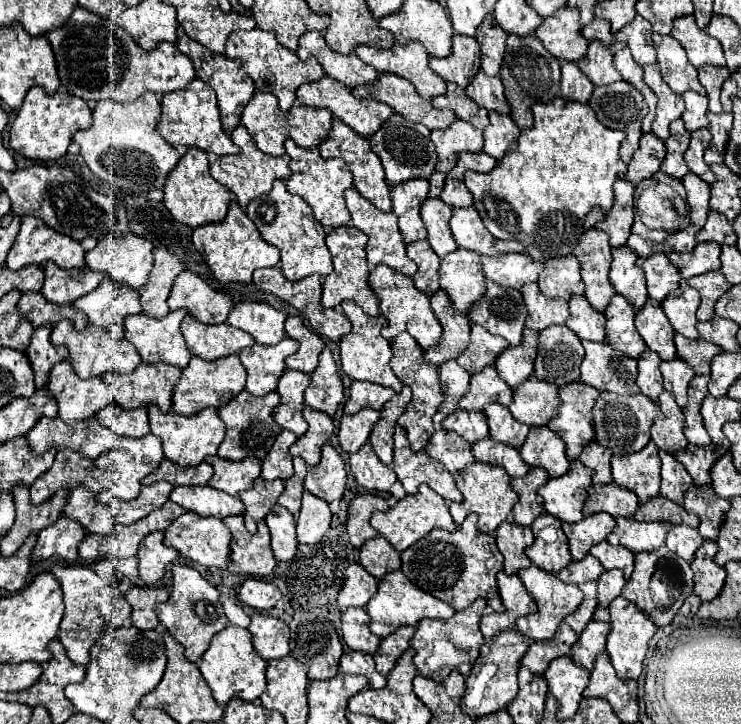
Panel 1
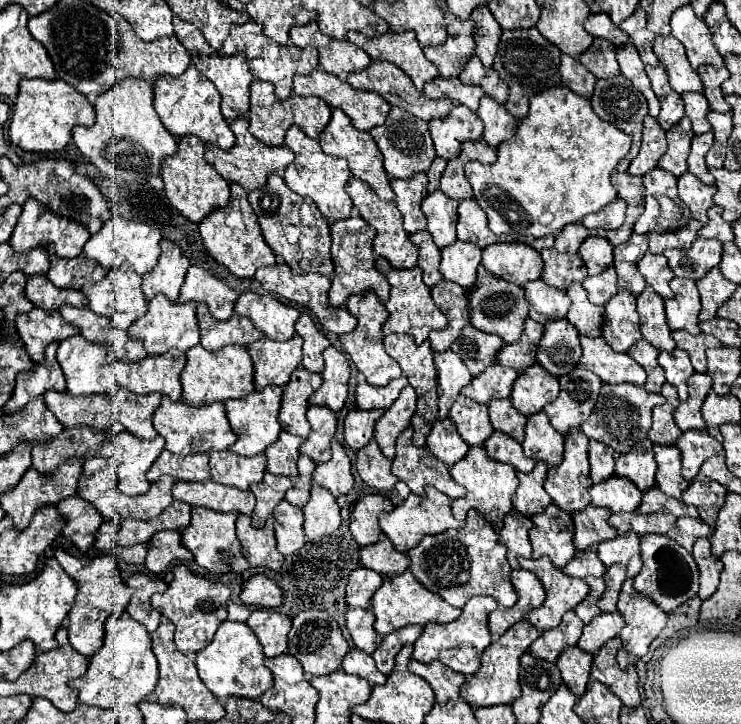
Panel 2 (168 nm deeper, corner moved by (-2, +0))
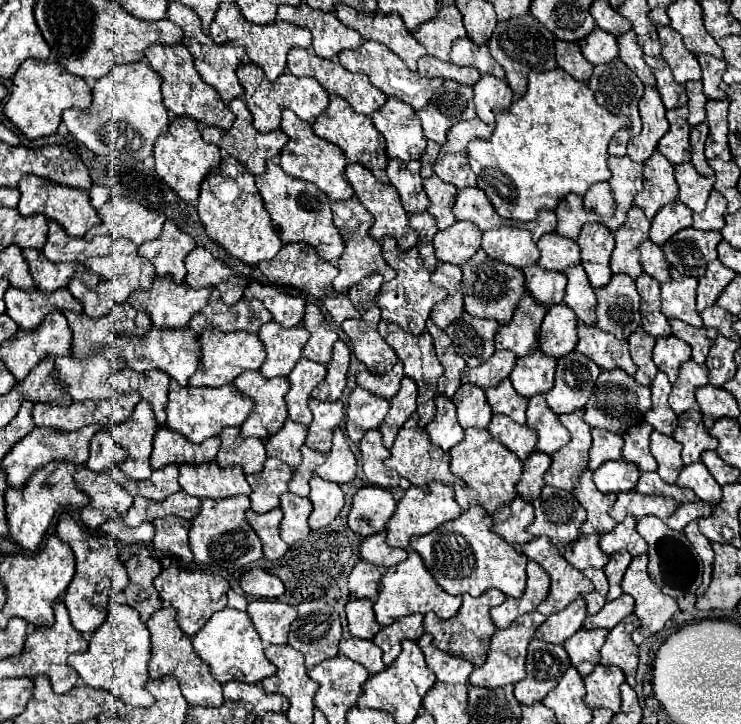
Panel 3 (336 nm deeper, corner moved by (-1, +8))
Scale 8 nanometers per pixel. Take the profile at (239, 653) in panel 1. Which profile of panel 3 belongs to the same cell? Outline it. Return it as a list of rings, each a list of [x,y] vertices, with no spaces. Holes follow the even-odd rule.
[[[224,607],[222,611],[214,613],[212,619],[202,627],[202,631],[192,637],[192,645],[194,645],[194,651],[210,665],[212,675],[220,683],[228,683],[228,681],[258,683],[276,673],[276,665],[272,665],[264,657],[260,635],[256,633],[250,615],[244,611]]]

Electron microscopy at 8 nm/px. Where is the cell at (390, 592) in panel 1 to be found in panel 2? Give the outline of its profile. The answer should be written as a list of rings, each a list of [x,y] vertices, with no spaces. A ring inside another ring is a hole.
[[[405,571],[401,575],[393,575],[393,577],[385,577],[383,585],[375,591],[371,603],[373,603],[371,607],[373,607],[373,613],[375,613],[375,631],[383,637],[397,631],[399,627],[405,627],[405,625],[427,625],[429,621],[451,623],[461,615],[461,609],[451,607],[443,597],[427,591],[413,577],[411,571]]]

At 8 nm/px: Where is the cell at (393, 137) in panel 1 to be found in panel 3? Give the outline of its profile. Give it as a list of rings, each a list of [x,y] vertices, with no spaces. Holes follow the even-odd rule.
[[[388,97],[382,109],[372,115],[374,127],[386,139],[386,153],[390,159],[400,159],[404,163],[420,159],[426,149],[426,139],[416,119],[416,111],[402,99]]]

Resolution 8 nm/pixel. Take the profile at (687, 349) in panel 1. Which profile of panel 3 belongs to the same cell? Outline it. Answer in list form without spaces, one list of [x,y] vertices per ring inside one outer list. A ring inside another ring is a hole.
[[[672,319],[670,327],[672,327],[674,337],[686,341],[692,347],[692,359],[696,363],[704,363],[712,343],[716,341],[718,331],[716,329],[706,329],[706,327],[698,329],[698,327],[692,327],[692,325],[688,325],[688,323],[680,321],[680,319]]]

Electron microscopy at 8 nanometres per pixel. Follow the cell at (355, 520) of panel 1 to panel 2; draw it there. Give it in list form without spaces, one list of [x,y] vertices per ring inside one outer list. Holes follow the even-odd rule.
[[[379,493],[361,495],[351,513],[351,533],[359,545],[373,545],[381,537],[381,527],[377,523],[379,513],[391,511],[393,503],[389,497]]]

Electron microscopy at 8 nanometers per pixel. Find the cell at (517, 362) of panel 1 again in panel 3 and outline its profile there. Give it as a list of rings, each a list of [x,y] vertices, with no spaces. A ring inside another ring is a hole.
[[[526,293],[512,315],[512,321],[500,325],[496,331],[496,349],[510,349],[516,357],[524,357],[538,349],[538,335],[544,315],[546,307]]]

